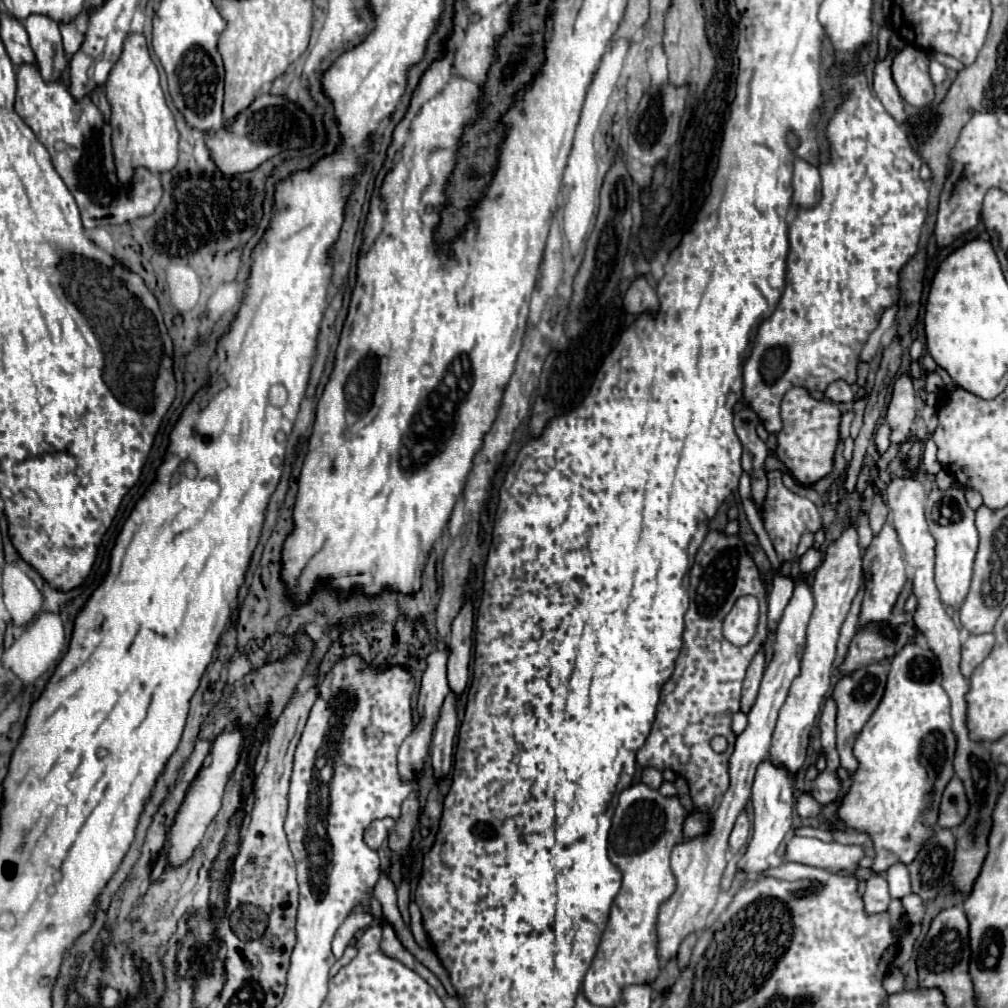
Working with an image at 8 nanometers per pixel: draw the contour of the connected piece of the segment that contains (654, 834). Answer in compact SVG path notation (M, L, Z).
M643 783L631 785L619 795L619 805L613 815L613 825L609 831L609 859L621 871L621 889L611 905L609 921L601 943L593 957L593 963L583 979L583 995L589 1003L601 1007L613 1007L619 1003L619 997L629 985L651 985L661 971L661 959L657 951L657 913L661 903L665 903L675 891L675 875L671 873L669 855L671 849L683 839L683 821L687 811L681 807L677 795L663 797L659 791L649 789Z

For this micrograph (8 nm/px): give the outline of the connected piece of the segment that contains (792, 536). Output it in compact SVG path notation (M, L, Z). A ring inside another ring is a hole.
M769 471L769 473L767 473L767 479L769 479L767 495L765 495L763 505L759 507L759 515L761 515L761 519L763 519L765 531L769 533L771 543L773 543L779 559L791 561L793 555L795 555L795 551L797 551L797 545L799 545L801 535L807 533L807 531L809 531L809 533L817 533L817 531L819 531L819 527L821 527L819 513L817 513L817 507L815 507L809 499L805 499L805 497L789 491L789 489L783 485L783 481L781 481L781 471Z

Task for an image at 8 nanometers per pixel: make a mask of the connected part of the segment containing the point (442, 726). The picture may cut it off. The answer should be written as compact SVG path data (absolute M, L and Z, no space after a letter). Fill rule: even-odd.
M451 691L441 705L431 743L431 759L437 779L443 779L451 769L455 731L457 731L457 695Z

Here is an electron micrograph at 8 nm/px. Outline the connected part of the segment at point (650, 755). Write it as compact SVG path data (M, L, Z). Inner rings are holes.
M709 531L703 545L697 551L695 563L689 571L689 609L685 613L683 649L675 661L675 669L667 683L663 683L655 723L645 745L637 751L637 763L641 767L655 767L659 771L671 769L681 775L691 791L695 809L709 813L729 787L727 763L733 753L735 735L731 731L731 715L739 711L741 683L745 671L755 653L767 639L767 593L759 577L759 571L749 557L743 541L733 535L727 537L719 531ZM741 595L753 595L759 599L759 629L753 641L745 647L735 647L725 641L721 625L733 603ZM713 737L725 737L729 747L723 753L711 749Z

